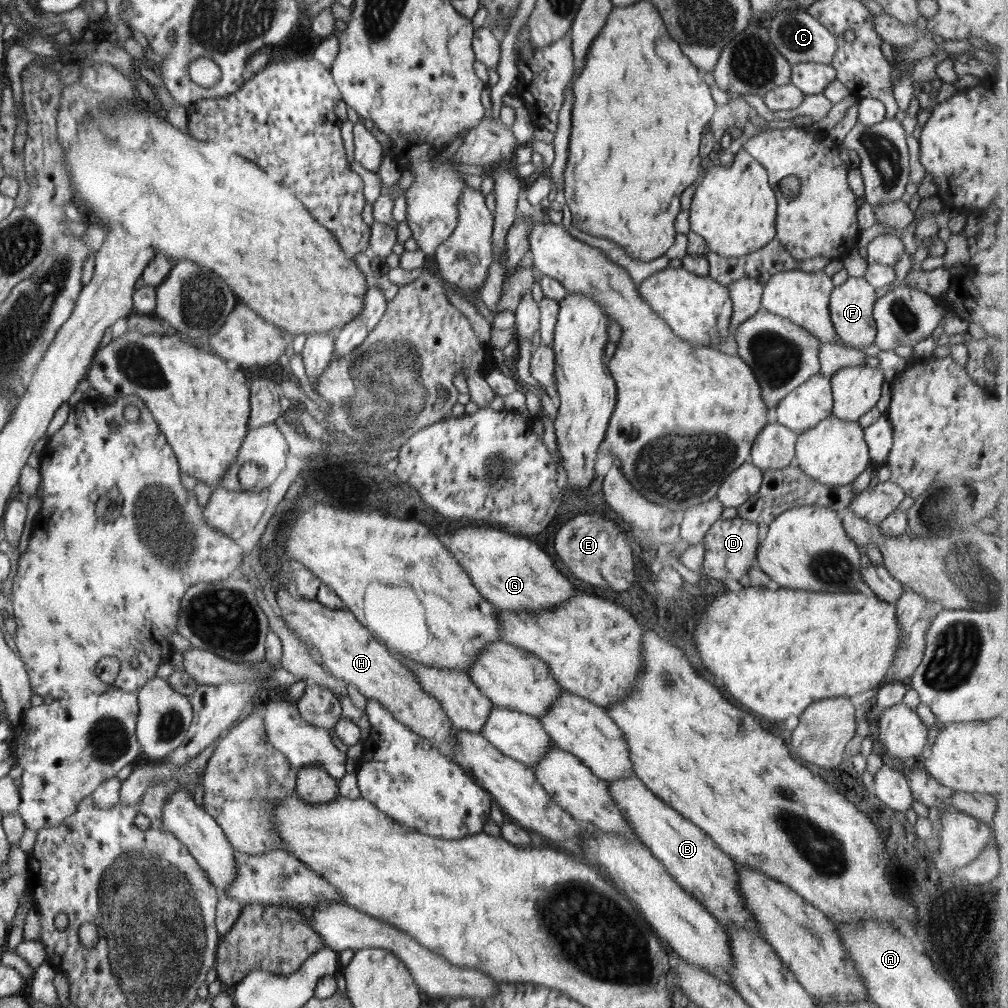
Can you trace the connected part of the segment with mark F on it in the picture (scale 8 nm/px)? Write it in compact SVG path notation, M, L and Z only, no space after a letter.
M848 277L843 284L836 286L832 290L829 301L829 313L834 330L844 344L855 349L875 344L877 328L873 317L873 306L876 300L874 286L864 277Z

